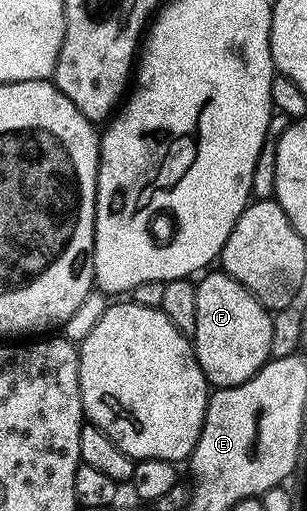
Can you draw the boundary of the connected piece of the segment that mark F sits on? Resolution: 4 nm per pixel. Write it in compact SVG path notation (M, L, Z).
M210 270L202 278L196 284L196 330L192 334L194 357L206 375L207 385L215 389L235 388L252 379L271 359L272 316L243 284L227 272Z

